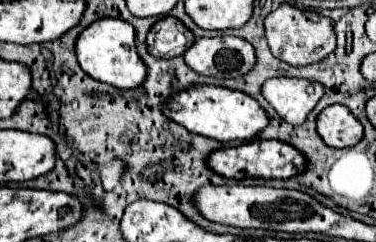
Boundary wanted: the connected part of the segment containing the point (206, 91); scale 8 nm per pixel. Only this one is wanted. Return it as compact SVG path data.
M195 84L189 86L187 90L169 96L167 104L161 106L161 112L169 120L183 126L185 130L219 142L251 140L257 132L261 132L267 126L267 114L257 104L257 100L253 100L245 92L231 90L225 86L213 86L213 84Z

